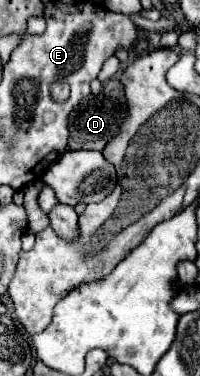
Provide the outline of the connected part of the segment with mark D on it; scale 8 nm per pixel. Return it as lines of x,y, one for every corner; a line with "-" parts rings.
112,78
104,84
104,90
100,94
90,94
86,100
82,100
74,112
68,118
68,150
98,150
102,152
104,146
120,132
122,122
128,116
128,104
122,90
120,80

